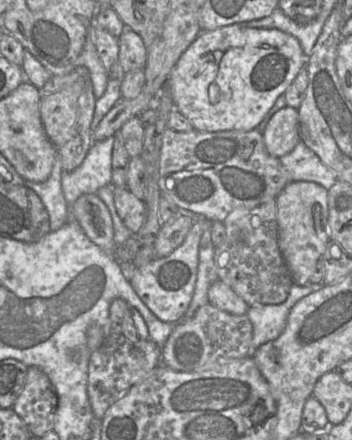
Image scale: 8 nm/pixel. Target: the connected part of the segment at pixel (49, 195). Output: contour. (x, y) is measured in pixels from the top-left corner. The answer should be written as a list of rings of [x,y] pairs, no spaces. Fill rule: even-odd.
[[[56,153],[51,174],[46,181],[24,182],[24,185],[33,190],[44,204],[49,215],[50,231],[60,229],[69,219],[69,207],[61,186],[62,170],[61,158]]]

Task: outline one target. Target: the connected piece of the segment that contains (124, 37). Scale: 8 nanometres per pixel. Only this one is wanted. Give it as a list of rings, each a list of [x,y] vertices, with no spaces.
[[[124,25],[119,42],[119,63],[125,73],[146,67],[147,48],[143,39],[131,28]]]

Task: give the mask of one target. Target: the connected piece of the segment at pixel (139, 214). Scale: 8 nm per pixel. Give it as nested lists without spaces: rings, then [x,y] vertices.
[[[114,187],[114,203],[123,224],[136,234],[144,223],[145,202],[137,198],[127,187]]]

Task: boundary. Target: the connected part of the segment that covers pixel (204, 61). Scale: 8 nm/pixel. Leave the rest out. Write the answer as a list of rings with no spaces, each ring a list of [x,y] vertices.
[[[232,24],[217,28],[213,31],[202,31],[177,61],[166,83],[166,89],[171,94],[175,109],[188,119],[193,126],[193,129],[199,132],[230,130],[247,132],[258,128],[277,98],[285,93],[286,89],[294,81],[298,73],[306,67],[306,64],[307,57],[304,54],[299,41],[294,36],[277,29],[250,28],[243,24]]]

